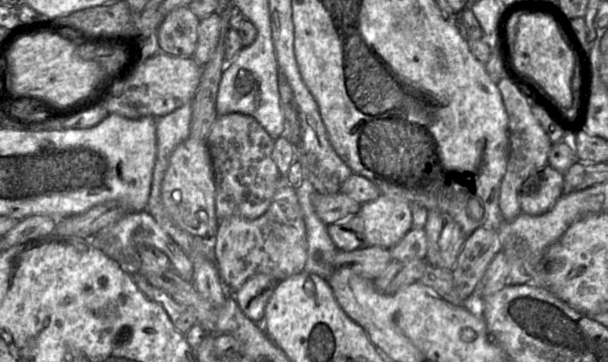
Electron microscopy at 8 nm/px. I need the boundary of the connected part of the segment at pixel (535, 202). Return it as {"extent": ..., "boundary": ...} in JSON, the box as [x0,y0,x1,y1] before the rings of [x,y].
{"extent":[520,165,563,215],"boundary":[[[546,165],[538,174],[538,189],[529,195],[520,195],[522,213],[541,215],[550,210],[563,195],[563,174]]]}

